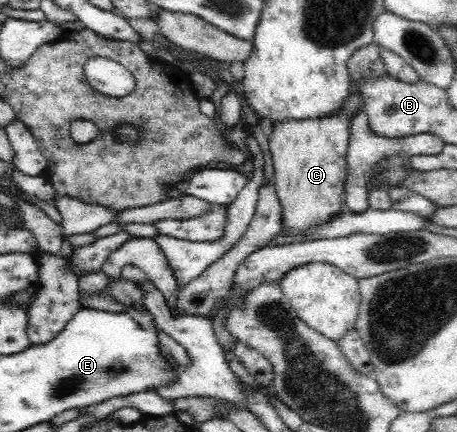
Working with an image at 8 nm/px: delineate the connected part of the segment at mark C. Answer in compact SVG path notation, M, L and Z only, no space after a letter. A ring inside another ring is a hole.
M375 43L363 45L353 51L345 63L345 69L349 74L349 95L343 99L344 103L339 109L333 109L333 113L321 118L287 119L273 122L269 135L269 146L273 156L275 190L282 205L282 229L284 231L292 229L299 235L301 231L309 227L317 227L321 221L325 221L325 217L333 217L333 214L345 210L343 194L348 170L346 152L351 135L351 121L357 112L364 109L360 87L369 78L376 80L389 76L383 58L380 57L380 48Z

